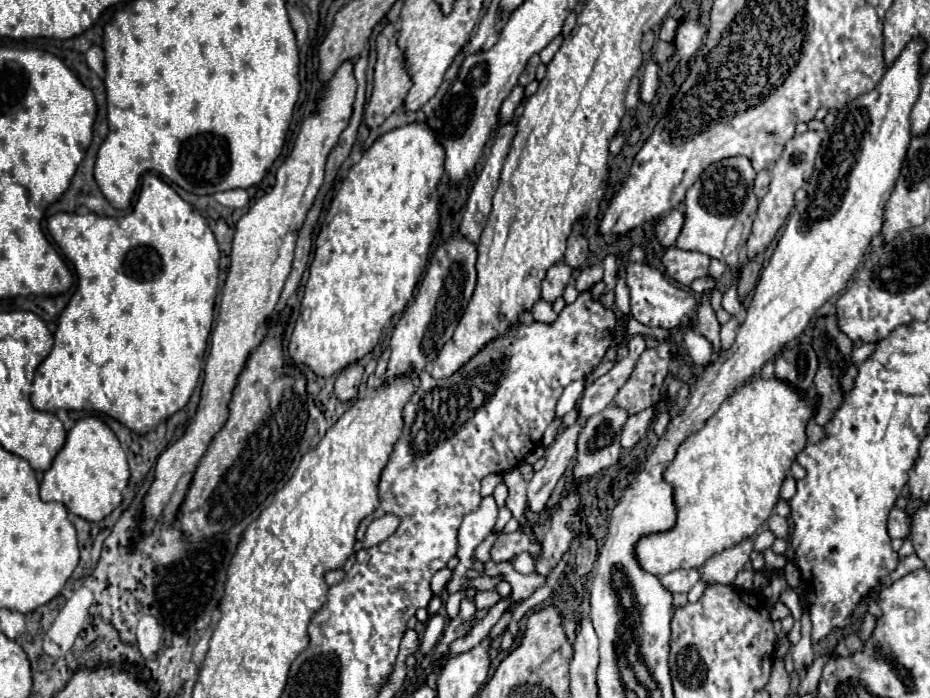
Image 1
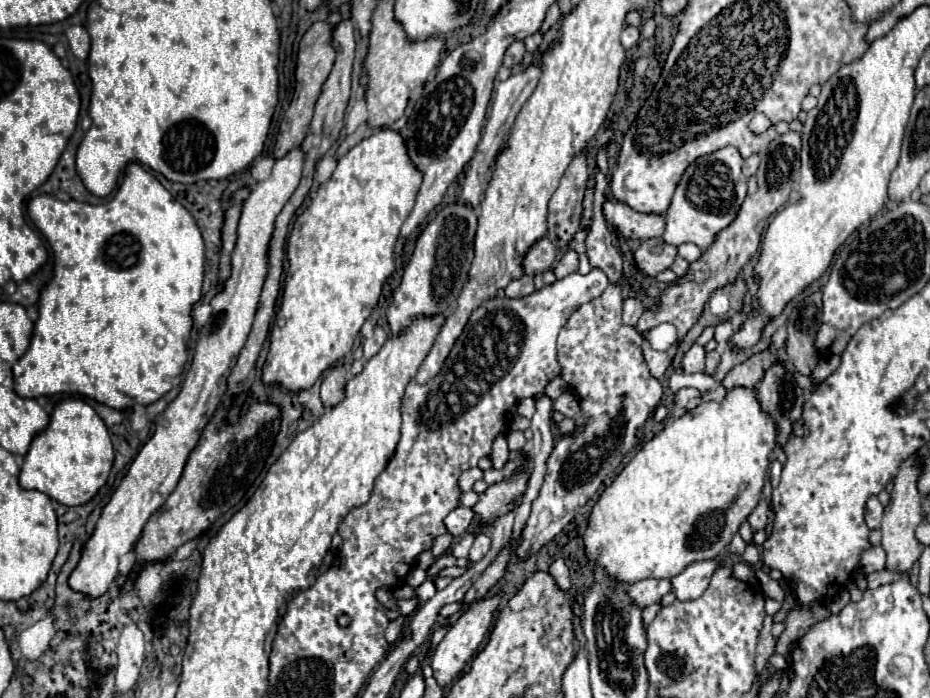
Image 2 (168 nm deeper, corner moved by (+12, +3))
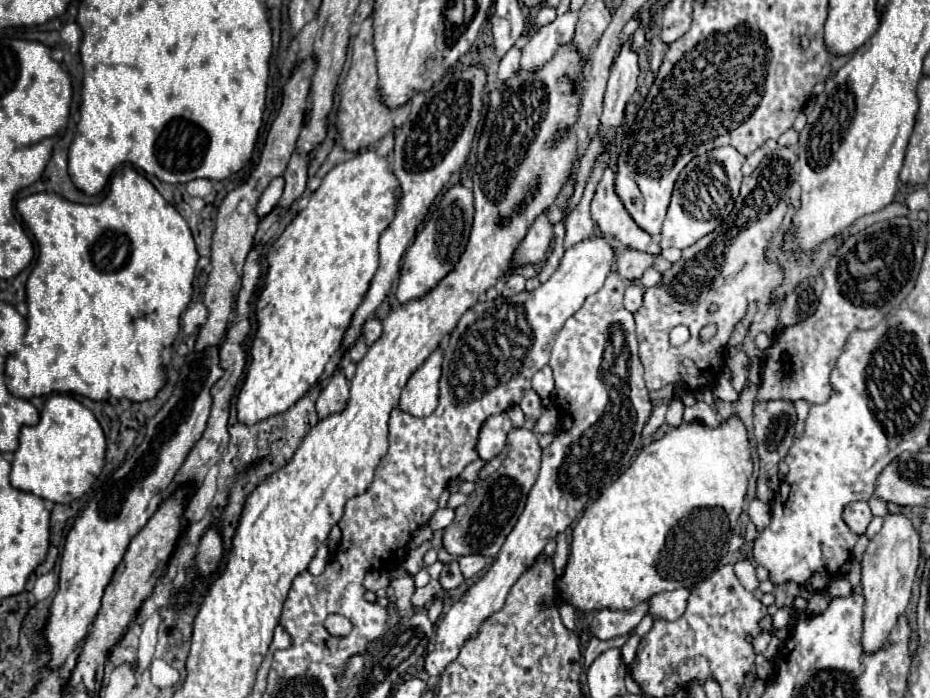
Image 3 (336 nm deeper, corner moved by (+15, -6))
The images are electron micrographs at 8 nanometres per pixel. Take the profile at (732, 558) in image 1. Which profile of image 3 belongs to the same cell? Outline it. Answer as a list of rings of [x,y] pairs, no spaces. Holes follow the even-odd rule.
[[[675,589],[675,591],[665,591],[665,593],[657,593],[649,599],[649,613],[655,619],[667,619],[667,621],[675,621],[683,615],[685,607],[687,607],[687,599],[689,599],[691,589]]]

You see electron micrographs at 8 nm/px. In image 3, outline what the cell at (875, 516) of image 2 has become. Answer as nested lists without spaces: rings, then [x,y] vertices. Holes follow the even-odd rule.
[[[855,501],[853,505],[847,505],[845,513],[843,513],[843,519],[845,523],[849,525],[849,529],[857,535],[863,535],[867,525],[871,523],[873,515],[871,515],[871,509],[865,501]]]

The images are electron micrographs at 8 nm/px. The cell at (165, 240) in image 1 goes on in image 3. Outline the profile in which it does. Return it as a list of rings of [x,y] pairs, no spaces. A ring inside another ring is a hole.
[[[123,167],[113,175],[109,195],[99,205],[79,205],[79,203],[71,203],[55,193],[35,193],[35,195],[19,199],[17,211],[19,211],[23,223],[35,235],[35,241],[39,245],[39,261],[27,279],[27,309],[29,309],[27,325],[29,325],[29,329],[23,337],[23,349],[15,351],[7,357],[7,365],[5,365],[7,389],[15,397],[21,397],[21,399],[53,395],[53,393],[73,393],[73,395],[89,397],[93,401],[105,401],[105,399],[113,397],[113,399],[129,399],[129,401],[141,403],[141,401],[155,399],[157,393],[167,383],[161,351],[165,347],[173,345],[173,341],[179,333],[179,315],[185,311],[185,307],[189,305],[189,301],[193,297],[193,279],[195,279],[195,267],[199,261],[199,253],[195,249],[195,241],[193,241],[187,221],[133,167]]]

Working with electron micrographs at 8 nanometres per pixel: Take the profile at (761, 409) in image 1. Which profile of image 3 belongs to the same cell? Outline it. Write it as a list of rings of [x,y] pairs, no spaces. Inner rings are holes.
[[[731,415],[727,421],[719,423],[717,427],[707,427],[701,421],[691,421],[691,423],[681,423],[679,427],[673,427],[669,433],[665,433],[661,439],[653,441],[651,445],[643,447],[633,465],[617,479],[613,481],[611,487],[607,487],[601,497],[589,505],[579,519],[579,523],[573,529],[573,541],[571,541],[571,555],[569,563],[565,567],[565,575],[557,581],[557,591],[563,599],[567,599],[573,607],[581,611],[591,611],[591,609],[633,609],[641,601],[651,599],[653,595],[661,591],[673,591],[681,587],[695,587],[697,583],[705,581],[711,573],[717,571],[721,559],[727,555],[727,545],[729,539],[733,537],[733,529],[737,527],[737,519],[743,513],[743,503],[745,503],[745,493],[747,493],[747,483],[753,473],[753,459],[751,459],[751,445],[747,437],[747,429],[743,421],[737,415]]]

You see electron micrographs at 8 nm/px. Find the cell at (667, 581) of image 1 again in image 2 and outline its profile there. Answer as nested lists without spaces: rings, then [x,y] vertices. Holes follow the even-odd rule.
[[[640,580],[628,588],[628,596],[638,608],[660,602],[666,592],[670,592],[670,580]]]

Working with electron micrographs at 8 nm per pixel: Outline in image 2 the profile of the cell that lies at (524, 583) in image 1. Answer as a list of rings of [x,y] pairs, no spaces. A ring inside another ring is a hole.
[[[474,534],[462,536],[456,544],[452,544],[450,554],[452,554],[454,558],[468,558],[468,550],[470,550],[470,546],[472,546],[472,540],[474,540]]]

